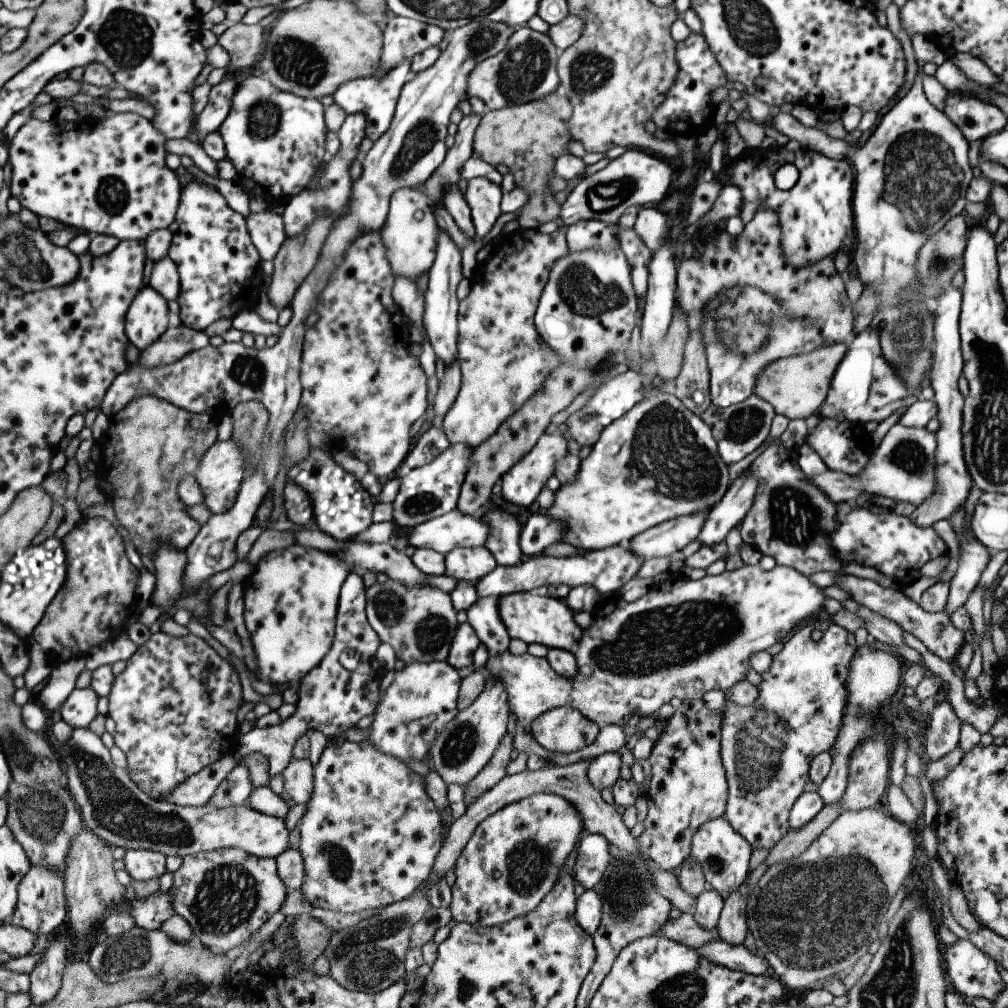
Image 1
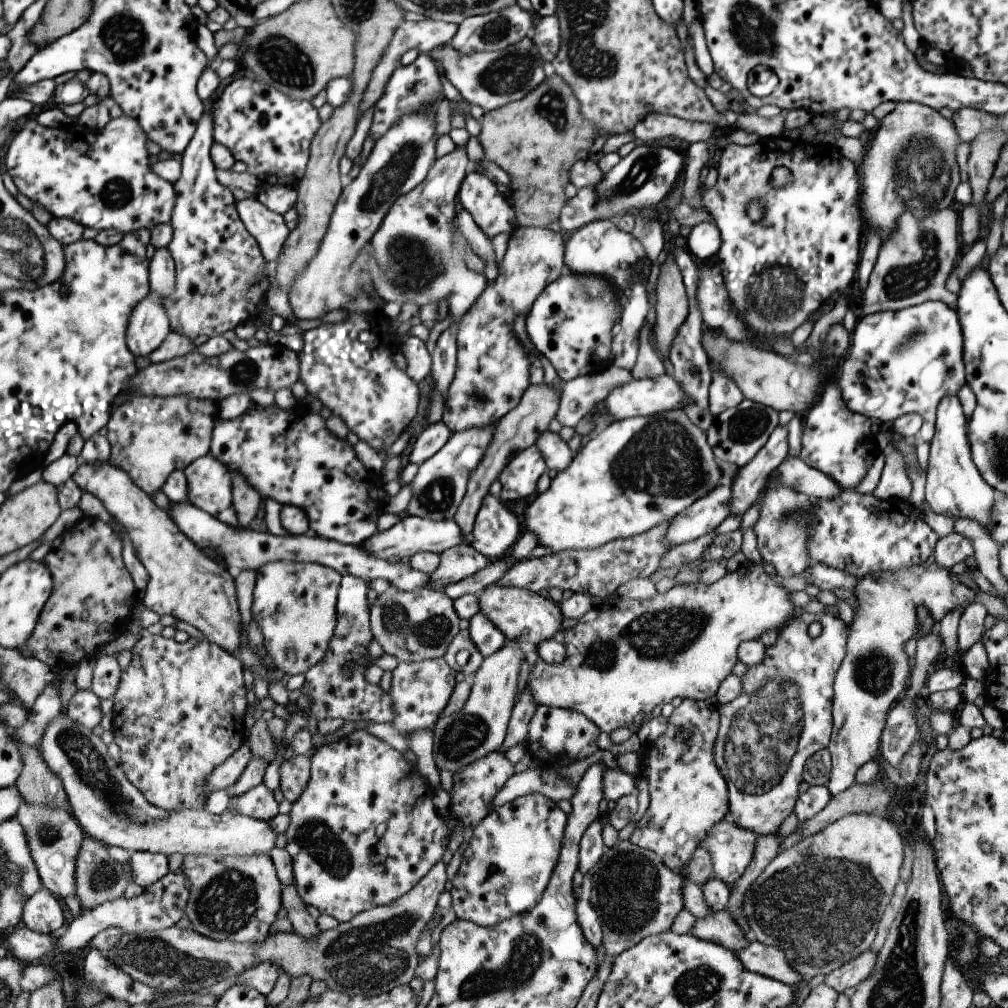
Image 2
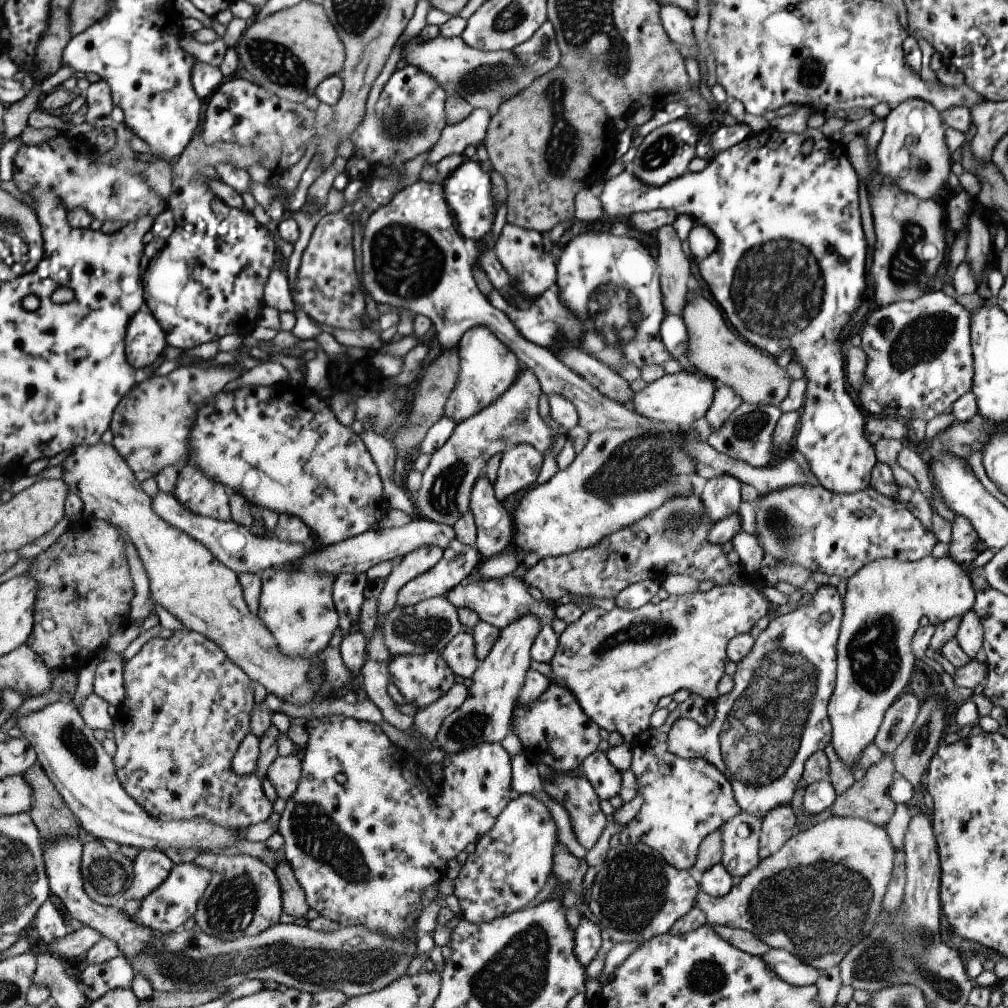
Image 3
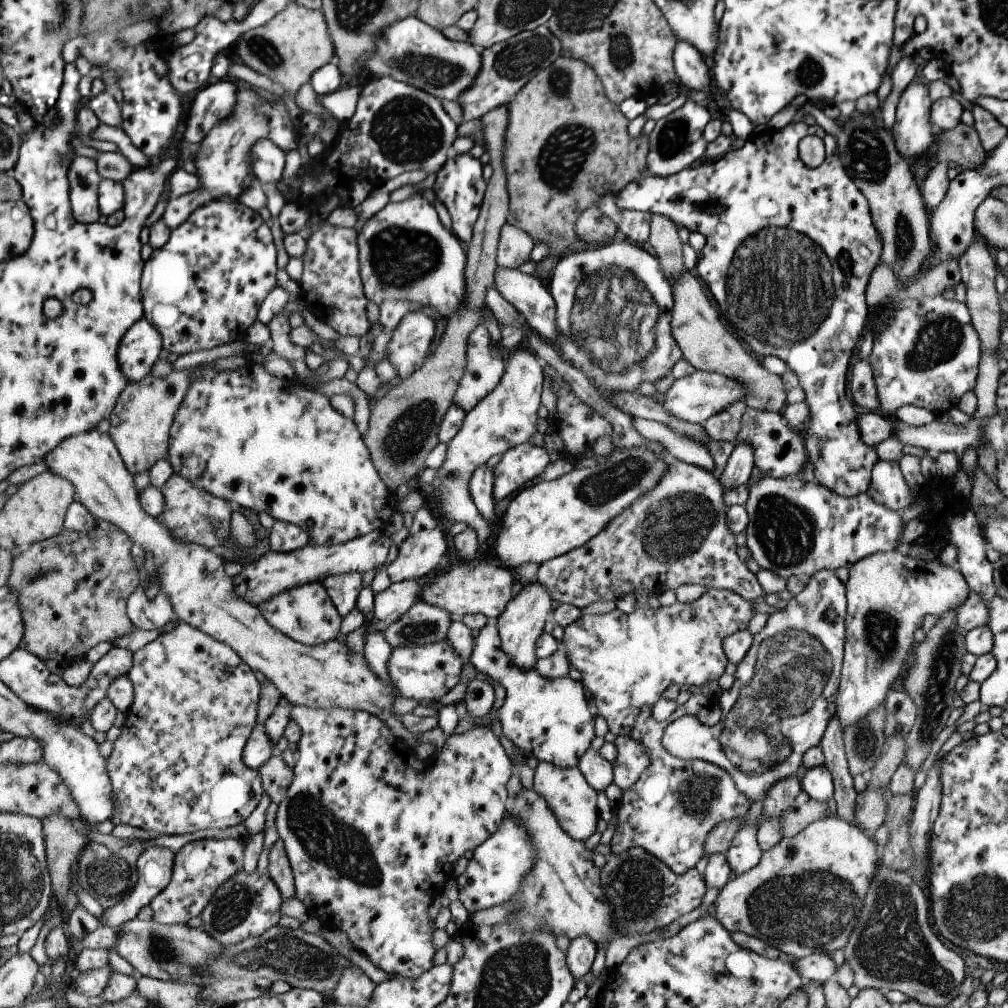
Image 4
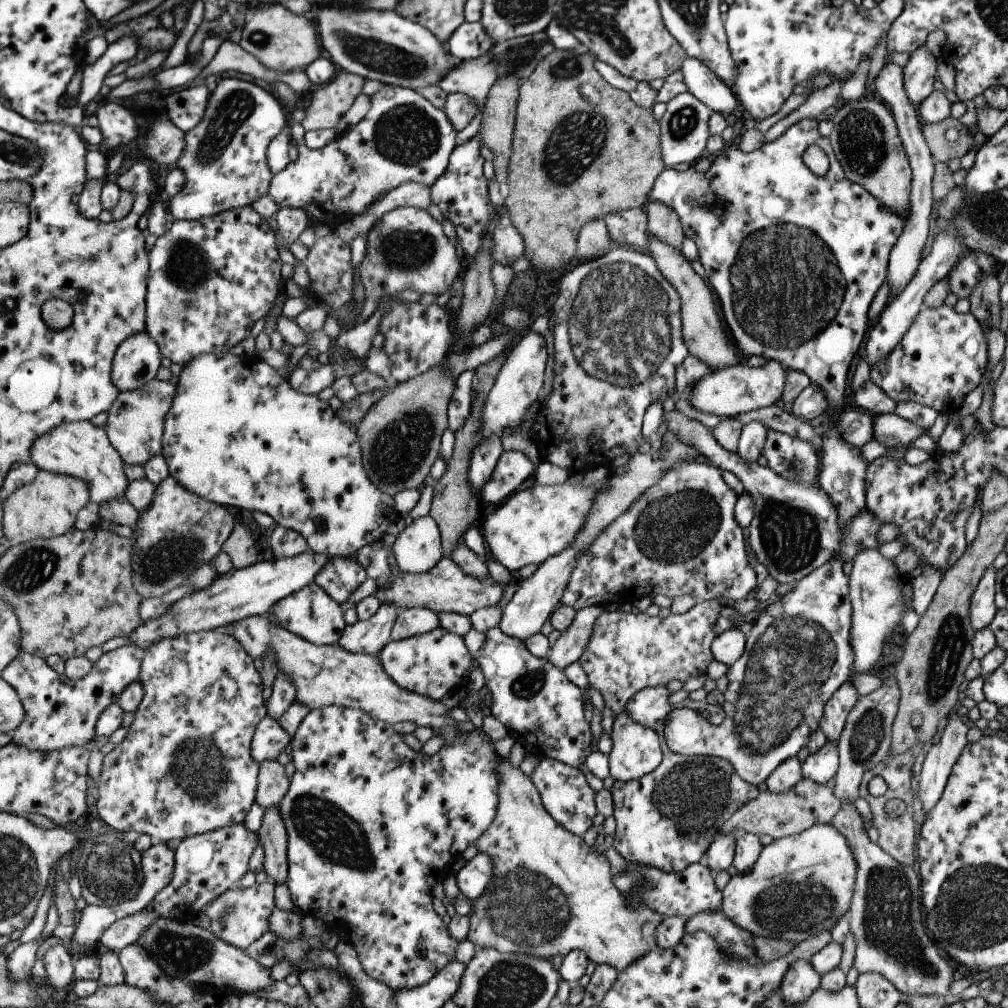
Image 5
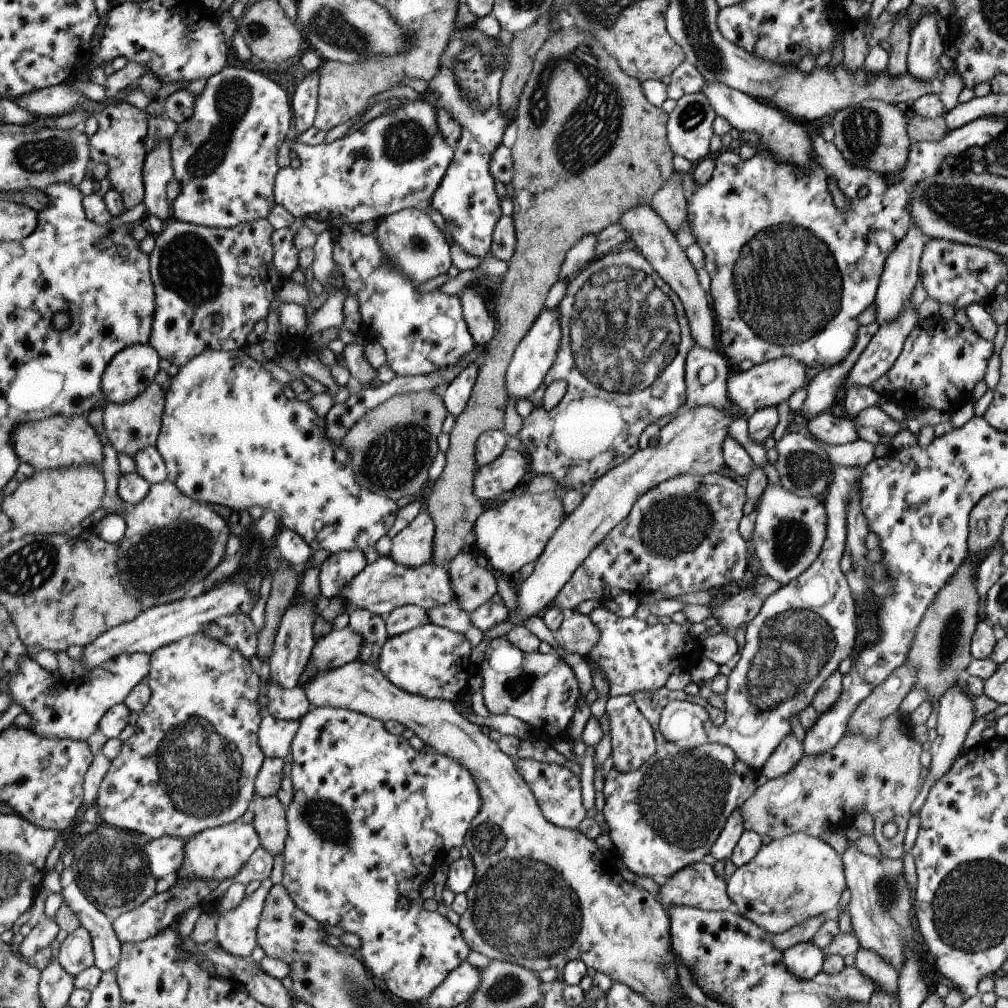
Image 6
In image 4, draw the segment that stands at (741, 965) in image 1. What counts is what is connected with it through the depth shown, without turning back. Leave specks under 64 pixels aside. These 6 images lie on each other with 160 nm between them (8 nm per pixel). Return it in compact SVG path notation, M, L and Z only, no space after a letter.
M813 953L799 959L791 958L790 961L804 981L821 986L835 976L836 964L827 953Z

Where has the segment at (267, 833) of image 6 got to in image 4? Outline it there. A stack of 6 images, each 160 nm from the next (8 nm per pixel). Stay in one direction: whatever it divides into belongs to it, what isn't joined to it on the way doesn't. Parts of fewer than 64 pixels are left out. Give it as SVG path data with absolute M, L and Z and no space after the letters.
M281 838L269 850L267 869L268 873L274 878L274 881L278 883L278 887L285 898L296 897L295 875L285 843Z

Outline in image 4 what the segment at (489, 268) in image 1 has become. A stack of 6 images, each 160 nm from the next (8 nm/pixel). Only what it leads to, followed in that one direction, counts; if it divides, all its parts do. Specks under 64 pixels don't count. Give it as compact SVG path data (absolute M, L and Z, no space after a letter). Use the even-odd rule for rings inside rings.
M505 221L499 231L496 266L516 269L520 264L529 260L529 252L533 246L534 242L528 234ZM480 322L467 337L466 365L461 375L452 402L465 412L471 410L484 396L487 396L498 385L505 368L506 354L497 348L490 339L483 322Z

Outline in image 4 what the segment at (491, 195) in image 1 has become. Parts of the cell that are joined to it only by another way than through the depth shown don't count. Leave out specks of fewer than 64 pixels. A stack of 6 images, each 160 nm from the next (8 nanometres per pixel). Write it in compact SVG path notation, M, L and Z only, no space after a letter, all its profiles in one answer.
M461 153L449 157L443 166L436 172L432 186L434 198L446 208L450 219L452 233L466 246L472 235L472 226L477 218L480 204L486 187L481 177L482 164L479 159L467 153Z

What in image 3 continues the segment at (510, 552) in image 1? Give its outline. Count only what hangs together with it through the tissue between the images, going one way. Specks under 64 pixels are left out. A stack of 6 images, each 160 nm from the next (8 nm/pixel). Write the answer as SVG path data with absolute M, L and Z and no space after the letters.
M652 422L649 429L644 426L630 429L603 429L590 433L588 441L573 461L535 488L527 490L518 502L513 516L510 516L494 495L492 484L483 473L471 485L468 510L472 512L476 526L474 548L479 556L490 559L508 549L518 550L521 556L533 552L538 559L566 555L574 550L593 546L598 540L613 531L633 527L635 522L654 511L662 502L675 495L691 493L691 476L694 462L684 450L682 430L675 425Z

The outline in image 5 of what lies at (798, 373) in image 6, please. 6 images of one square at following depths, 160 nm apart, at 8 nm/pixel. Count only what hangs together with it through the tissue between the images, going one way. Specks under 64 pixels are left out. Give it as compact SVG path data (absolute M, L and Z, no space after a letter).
M769 359L762 366L749 367L743 361L701 377L692 386L688 395L691 406L701 412L711 412L721 418L754 411L772 405L781 396L785 384L785 368Z

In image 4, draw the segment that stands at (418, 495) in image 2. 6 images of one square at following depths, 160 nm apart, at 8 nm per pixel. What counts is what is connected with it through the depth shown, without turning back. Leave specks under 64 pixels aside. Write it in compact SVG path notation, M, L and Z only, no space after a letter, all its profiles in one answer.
M524 345L507 352L505 368L498 385L487 396L484 396L471 410L466 412L457 434L446 444L447 450L443 466L437 469L438 476L432 483L435 500L428 506L439 502L441 520L446 526L449 523L464 522L475 531L478 542L478 560L486 560L487 547L494 535L493 524L489 524L475 508L468 493L467 481L473 471L491 458L493 454L502 454L512 446L524 443L535 430L537 408L542 385L542 368L545 363Z

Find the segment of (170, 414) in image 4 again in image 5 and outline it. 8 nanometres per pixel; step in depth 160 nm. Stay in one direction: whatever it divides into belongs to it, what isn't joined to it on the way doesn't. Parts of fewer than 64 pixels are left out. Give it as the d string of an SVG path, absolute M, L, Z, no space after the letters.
M158 379L134 391L120 392L108 410L108 423L105 430L125 463L144 466L151 458L162 454L166 418L172 409L171 405L174 404L176 394L176 385Z

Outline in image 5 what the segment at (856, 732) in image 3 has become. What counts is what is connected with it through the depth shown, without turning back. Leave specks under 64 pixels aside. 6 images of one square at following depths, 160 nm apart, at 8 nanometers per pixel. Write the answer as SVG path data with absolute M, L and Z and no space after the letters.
M859 549L853 555L848 575L850 600L850 645L852 668L855 672L870 672L881 656L881 646L891 636L893 628L900 624L903 600L899 596L899 585L905 577L897 572L892 560L887 560L877 549Z

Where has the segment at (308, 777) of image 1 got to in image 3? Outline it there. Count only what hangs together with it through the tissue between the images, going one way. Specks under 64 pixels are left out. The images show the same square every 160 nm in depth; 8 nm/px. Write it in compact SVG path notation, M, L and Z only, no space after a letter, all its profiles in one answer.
M295 755L279 756L268 768L267 779L277 789L279 797L288 801L293 798L303 776L303 763Z

